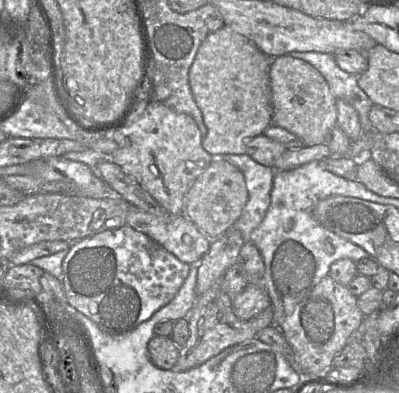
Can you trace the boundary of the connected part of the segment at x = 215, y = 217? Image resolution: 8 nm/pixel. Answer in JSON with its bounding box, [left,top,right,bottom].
[185,157,248,238]

